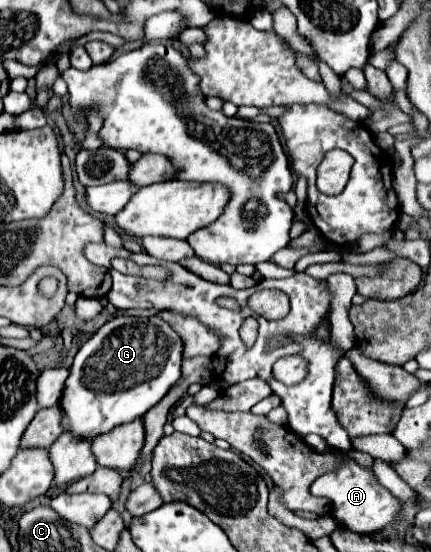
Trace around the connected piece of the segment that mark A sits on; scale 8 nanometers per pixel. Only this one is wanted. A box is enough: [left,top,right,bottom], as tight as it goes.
[312,453,400,535]

